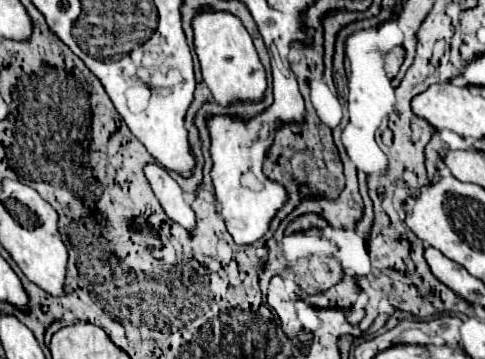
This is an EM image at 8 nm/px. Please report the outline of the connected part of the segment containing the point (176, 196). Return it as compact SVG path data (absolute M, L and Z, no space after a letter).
M153 163L145 167L145 175L163 207L163 211L167 213L167 217L175 223L179 223L181 227L185 227L187 231L193 231L197 221L195 221L195 211L191 209L191 205L187 203L181 187L169 177L169 173Z

